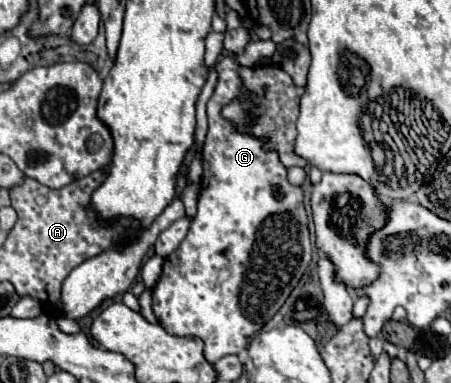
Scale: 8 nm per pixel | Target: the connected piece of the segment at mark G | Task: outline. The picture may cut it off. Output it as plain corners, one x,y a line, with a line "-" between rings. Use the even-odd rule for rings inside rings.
224,55
218,63
218,83
214,89
212,99
208,101
208,135
202,147
202,161
204,161
204,175
202,175
202,183
200,183
200,199
198,199
198,213
192,219
190,231
186,235
186,239
180,243
180,247
168,255
164,259
164,269
162,275
156,283
156,287
152,289
152,307
154,307
154,315
158,317
160,325
170,333
170,335
178,335
178,337
200,337
204,341
204,357
210,363
216,363
220,357
224,355
238,355
242,349
246,349
248,341
252,335
256,335
274,315
276,311
282,307
282,303
288,299
288,295
292,293
292,289
298,285
300,277
306,273
308,265
310,265
310,257
312,257
312,247
310,247
310,233
308,233
308,215
304,209
304,193
300,187
294,187
286,181
286,167
282,165
282,161
278,159
278,153
274,149
266,149
264,147
264,139
248,135
248,133
240,133
236,129
236,125
232,121
226,121
220,115
220,109
224,105
228,105
230,101
240,101
242,99
242,77
238,73
238,61
234,55

